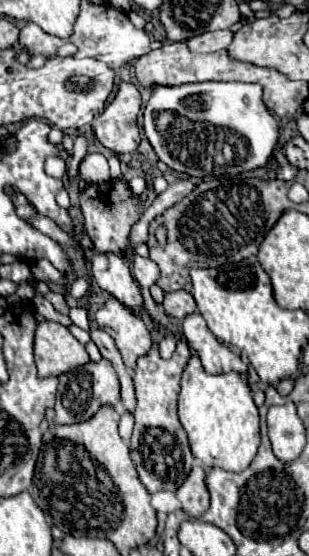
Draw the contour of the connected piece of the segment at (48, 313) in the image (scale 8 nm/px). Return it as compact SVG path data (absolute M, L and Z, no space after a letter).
M37 295L37 297L33 299L33 303L35 303L37 313L39 313L39 315L43 315L45 319L49 319L49 321L61 321L65 327L69 327L69 325L71 325L71 319L69 319L67 315L59 313L59 311L55 311L55 307L53 307L53 305L43 297L43 295Z

